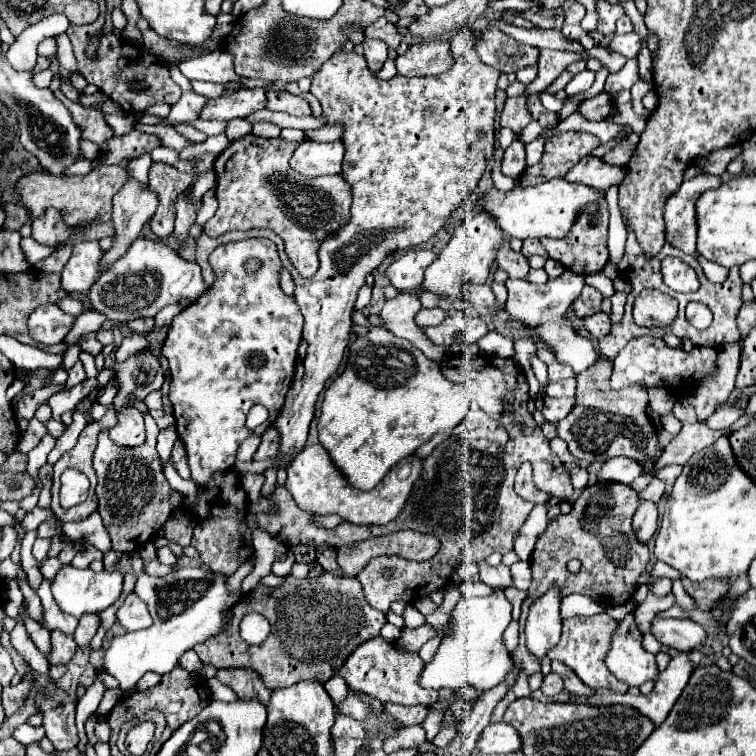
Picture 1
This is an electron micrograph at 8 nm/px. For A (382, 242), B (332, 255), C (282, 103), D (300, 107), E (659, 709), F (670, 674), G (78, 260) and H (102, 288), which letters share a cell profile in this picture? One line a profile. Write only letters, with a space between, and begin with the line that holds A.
A B
C D
E F
G
H

